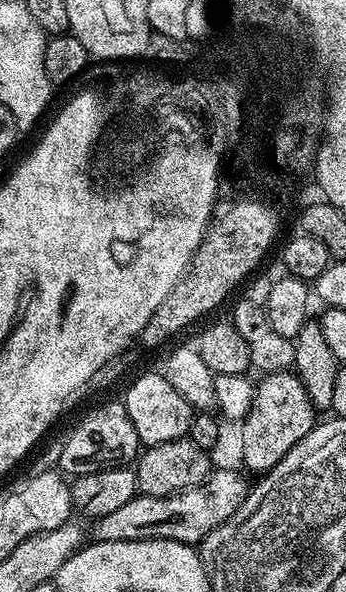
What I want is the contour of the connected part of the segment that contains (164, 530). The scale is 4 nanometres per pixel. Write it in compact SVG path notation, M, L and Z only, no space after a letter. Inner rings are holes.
M221 468L210 471L209 479L203 484L198 484L195 488L187 488L183 492L172 492L170 496L143 496L135 495L131 502L119 506L111 514L103 514L92 521L92 539L96 542L119 542L120 540L148 540L156 538L158 540L178 540L184 544L194 546L200 545L200 540L208 534L212 528L217 528L220 524L225 524L241 508L241 503L245 500L245 480L246 477L240 471L232 472L229 468Z

